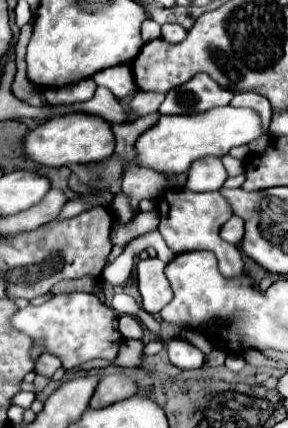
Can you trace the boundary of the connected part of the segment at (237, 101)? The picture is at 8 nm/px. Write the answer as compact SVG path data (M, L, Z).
M235 93L231 99L233 107L249 107L257 111L261 123L263 123L263 133L269 133L269 123L271 123L271 105L263 95L257 93Z

